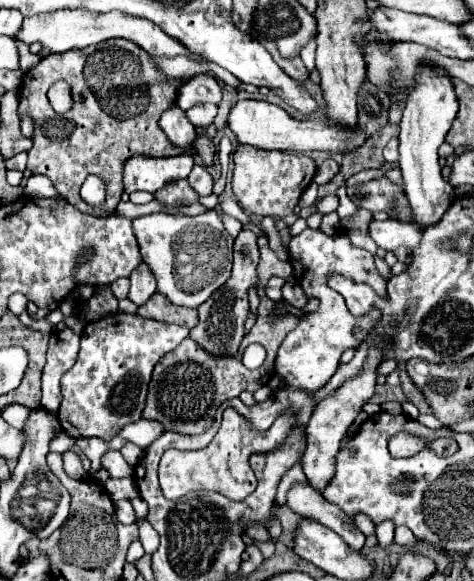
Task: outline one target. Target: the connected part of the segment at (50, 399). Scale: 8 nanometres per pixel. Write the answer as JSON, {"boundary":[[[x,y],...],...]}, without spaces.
{"boundary":[[[72,328],[56,330],[52,334],[48,346],[48,362],[42,372],[42,406],[46,410],[58,410],[58,404],[62,402],[60,378],[74,366],[78,350],[80,334],[76,334]]]}

